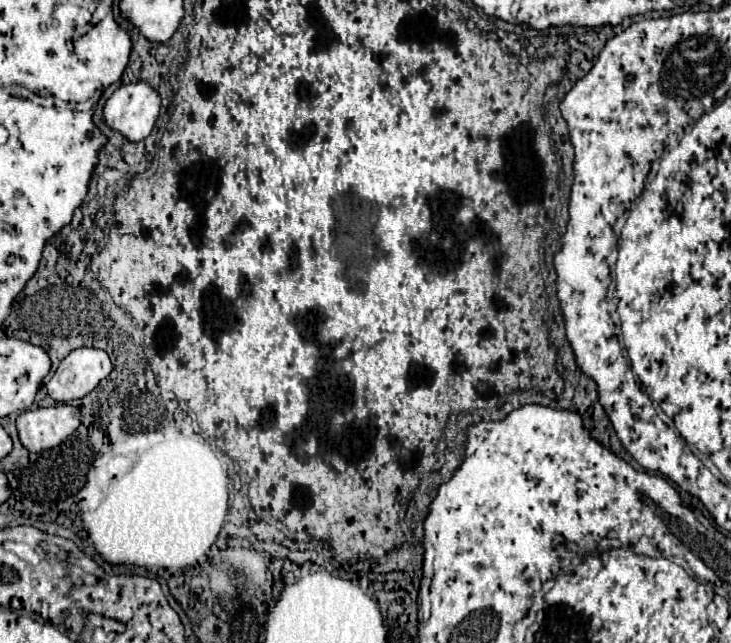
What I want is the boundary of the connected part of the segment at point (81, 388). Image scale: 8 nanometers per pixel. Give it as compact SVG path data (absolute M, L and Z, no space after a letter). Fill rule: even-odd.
M77 348L57 368L47 384L47 392L57 402L69 402L87 396L113 370L103 350Z

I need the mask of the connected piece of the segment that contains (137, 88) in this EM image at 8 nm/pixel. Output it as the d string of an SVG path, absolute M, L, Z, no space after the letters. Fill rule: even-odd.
M145 80L123 84L105 104L105 122L127 140L147 138L159 118L161 96Z

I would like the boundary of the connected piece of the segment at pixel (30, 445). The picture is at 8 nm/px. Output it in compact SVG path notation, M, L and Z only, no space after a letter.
M71 404L25 410L17 418L19 440L29 452L41 452L57 446L77 428L79 408Z

